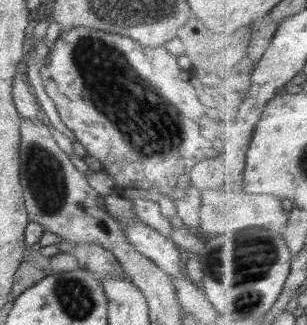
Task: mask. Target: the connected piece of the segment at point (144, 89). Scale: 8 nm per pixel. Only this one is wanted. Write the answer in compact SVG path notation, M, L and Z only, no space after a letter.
M76 26L72 27L66 31L61 31L54 45L49 48L48 53L48 63L46 65L40 64L39 74L42 80L44 91L55 103L56 110L60 116L60 120L65 124L65 126L70 130L70 133L76 137L76 140L84 146L87 150L89 156L94 156L96 160L101 162L108 176L114 178L114 188L116 193L120 197L126 199L148 199L151 201L160 200L162 196L173 196L174 189L176 188L176 180L180 174L188 172L194 164L198 164L200 160L204 158L212 158L212 156L218 156L220 154L220 140L216 138L216 126L212 126L214 122L208 118L204 118L198 110L202 110L204 106L198 102L196 98L196 90L190 86L190 76L188 76L187 71L184 71L178 64L176 64L178 57L166 50L164 46L162 47L150 47L142 45L132 38L124 38L119 34L108 33L103 30L96 30L94 28L86 26Z

